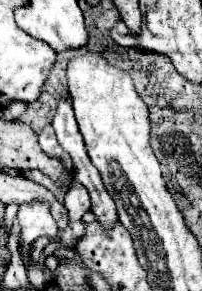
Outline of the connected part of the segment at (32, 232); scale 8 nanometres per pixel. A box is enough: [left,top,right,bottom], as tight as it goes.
[18,202,56,266]

